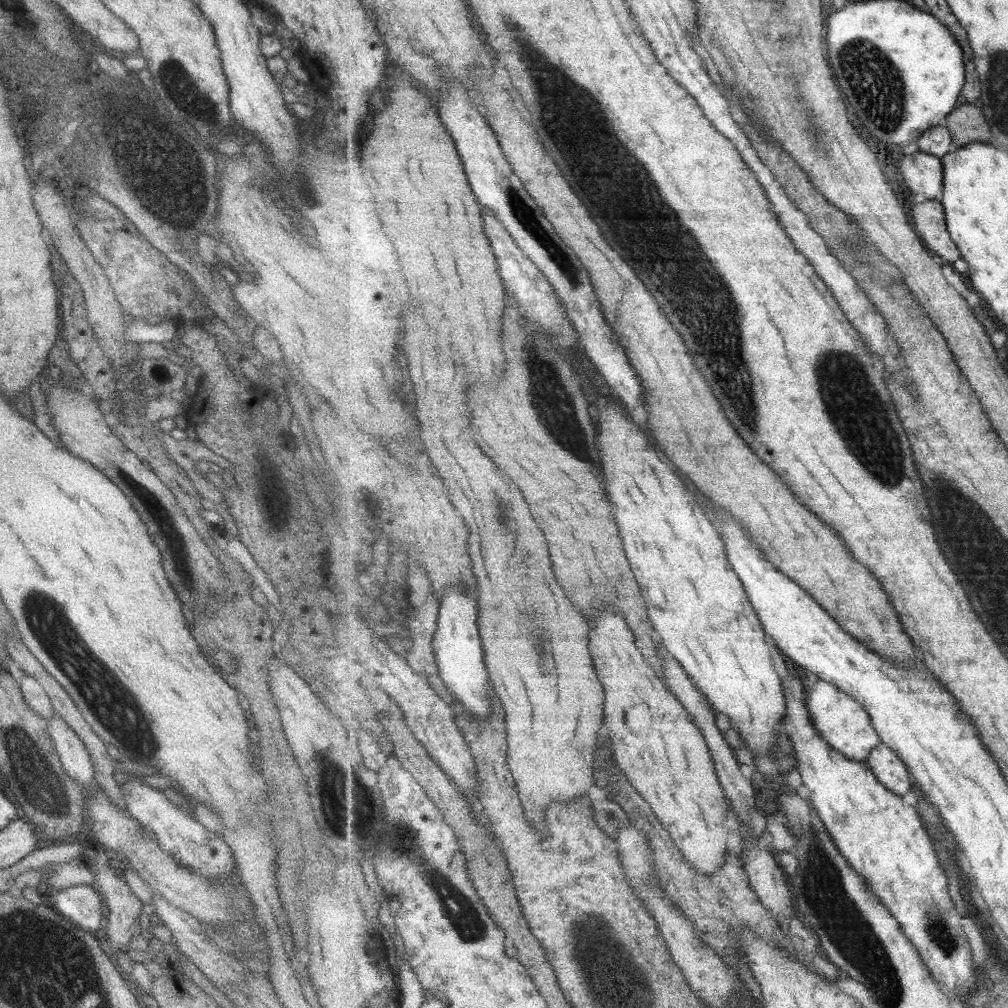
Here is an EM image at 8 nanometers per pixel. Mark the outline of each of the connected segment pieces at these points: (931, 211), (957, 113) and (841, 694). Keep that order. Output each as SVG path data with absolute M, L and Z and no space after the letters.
M927 200L925 204L917 204L911 216L921 238L925 239L925 244L943 261L952 263L962 258L962 254L957 250L957 243L948 231L943 202Z
M968 103L961 105L946 118L945 126L950 130L953 146L963 148L973 142L992 143L991 124L986 120L983 108Z
M819 680L813 684L812 692L808 693L808 711L812 715L812 721L820 735L837 751L847 758L857 762L868 762L872 750L880 744L881 737L876 727L872 725L872 718L866 708L856 701L851 694L847 694L833 683Z

